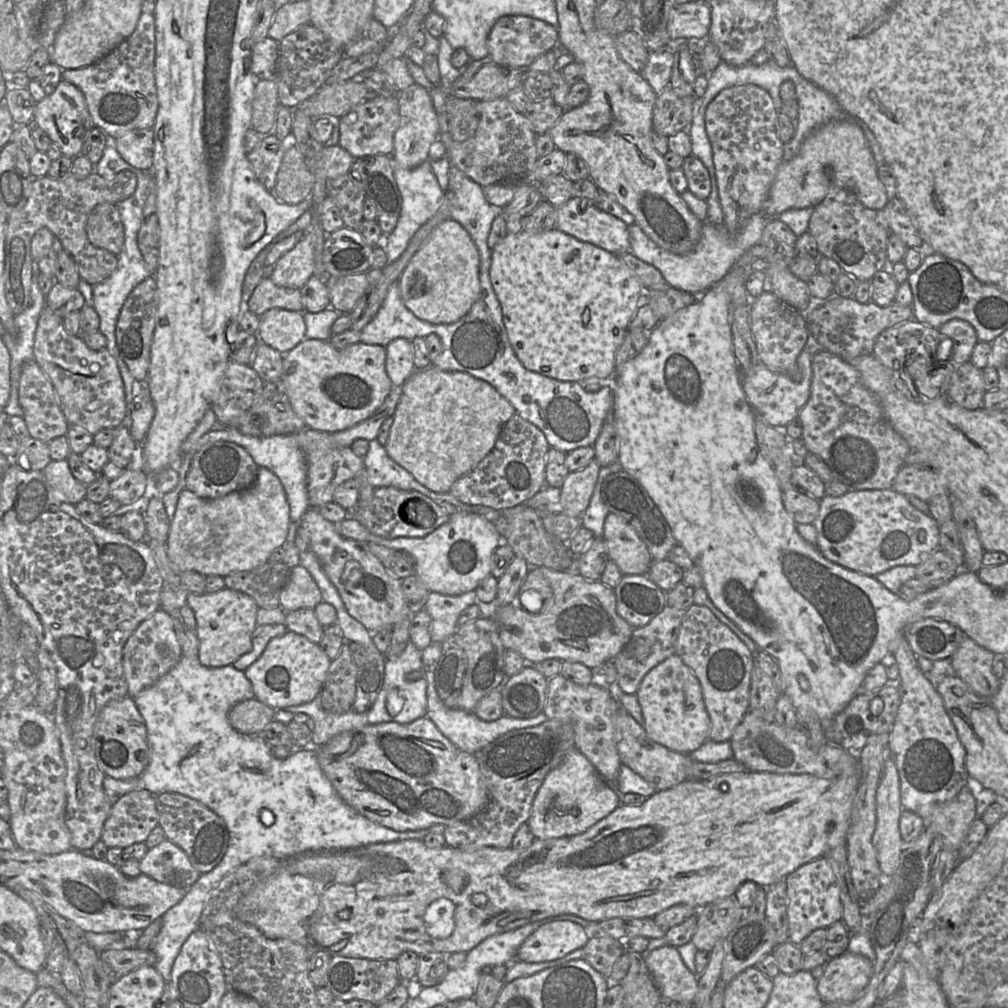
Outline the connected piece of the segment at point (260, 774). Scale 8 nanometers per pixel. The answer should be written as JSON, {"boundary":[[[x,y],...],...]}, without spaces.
{"boundary":[[[183,655],[168,673],[133,698],[147,728],[150,749],[148,765],[138,776],[130,779],[120,780],[108,775],[103,779],[103,787],[111,805],[133,790],[149,790],[155,796],[164,792],[177,792],[209,807],[225,821],[229,831],[228,848],[222,860],[211,871],[202,873],[183,899],[162,916],[152,951],[157,959],[154,967],[166,983],[171,983],[172,967],[183,944],[192,932],[199,929],[202,911],[212,892],[228,873],[250,859],[273,856],[286,860],[306,852],[340,851],[399,840],[423,841],[429,833],[428,829],[396,832],[369,820],[347,805],[322,771],[316,748],[301,749],[279,759],[270,750],[270,746],[275,745],[268,745],[259,737],[235,730],[228,720],[230,709],[254,697],[252,684],[244,671],[233,665],[207,667],[200,663],[199,658]]]}

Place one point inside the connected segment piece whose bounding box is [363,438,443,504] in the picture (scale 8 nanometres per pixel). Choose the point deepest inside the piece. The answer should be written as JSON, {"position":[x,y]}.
{"position":[382,471]}

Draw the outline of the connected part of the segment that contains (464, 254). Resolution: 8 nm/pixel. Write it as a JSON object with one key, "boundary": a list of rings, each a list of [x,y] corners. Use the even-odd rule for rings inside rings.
{"boundary":[[[457,221],[441,222],[411,258],[399,277],[404,305],[431,324],[455,323],[465,316],[480,294],[480,255],[467,230]]]}

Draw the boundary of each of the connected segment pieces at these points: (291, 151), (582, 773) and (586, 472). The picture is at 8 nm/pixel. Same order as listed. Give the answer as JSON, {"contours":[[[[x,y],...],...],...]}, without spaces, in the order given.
{"contours":[[[[293,144],[283,156],[273,194],[284,203],[297,205],[311,196],[313,186],[313,174]]],[[[572,748],[567,752],[563,761],[545,777],[534,798],[527,825],[538,840],[575,836],[587,831],[598,821],[607,817],[621,804],[621,796],[616,791],[616,788],[607,783],[598,774],[595,767],[583,754],[576,748]]],[[[594,458],[584,468],[569,472],[561,486],[560,503],[563,513],[581,517],[587,509],[594,492],[601,466]]]]}

